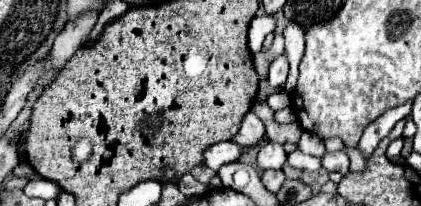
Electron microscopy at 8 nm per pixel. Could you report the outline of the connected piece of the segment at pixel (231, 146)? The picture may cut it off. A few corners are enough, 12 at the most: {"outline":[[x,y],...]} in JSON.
{"outline":[[221,141],[205,151],[205,165],[219,171],[239,161],[243,147]]}

